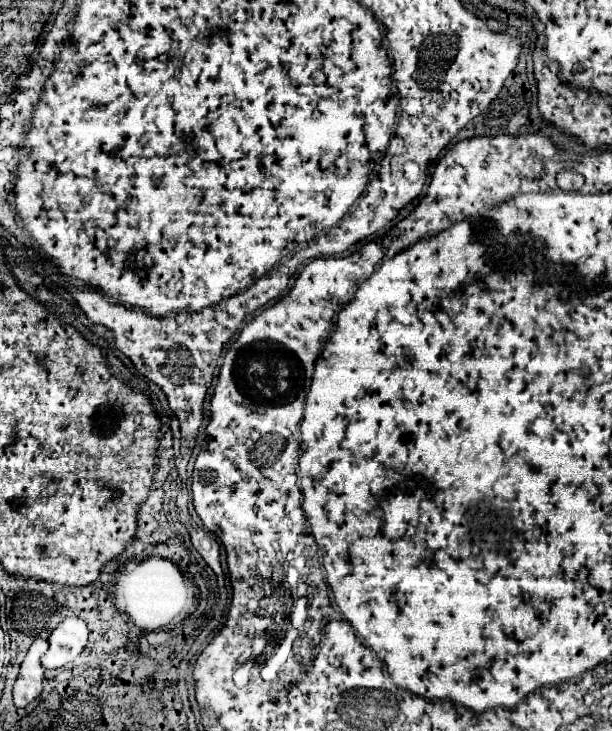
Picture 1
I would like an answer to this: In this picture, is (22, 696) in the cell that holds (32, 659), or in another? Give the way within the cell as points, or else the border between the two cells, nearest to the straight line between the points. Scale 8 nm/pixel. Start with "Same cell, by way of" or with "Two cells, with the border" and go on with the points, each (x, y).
Same cell, by way of (25, 683)

